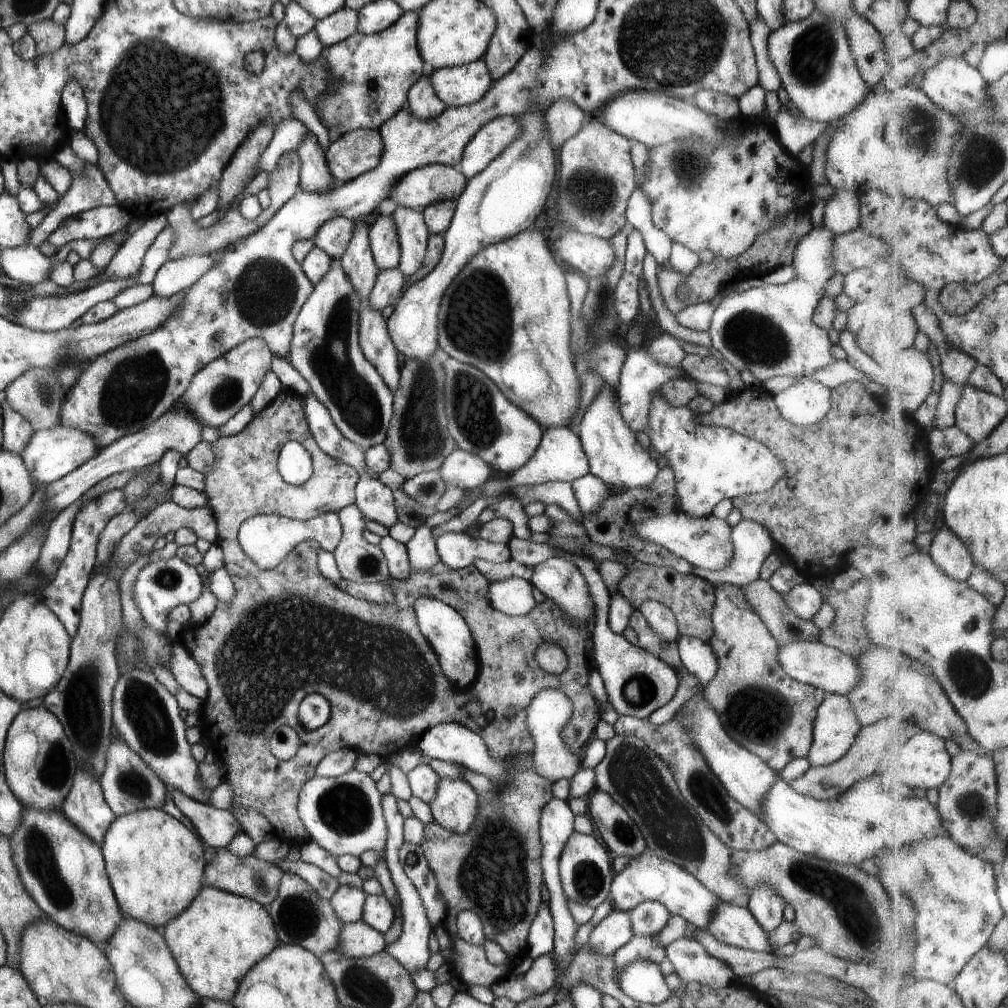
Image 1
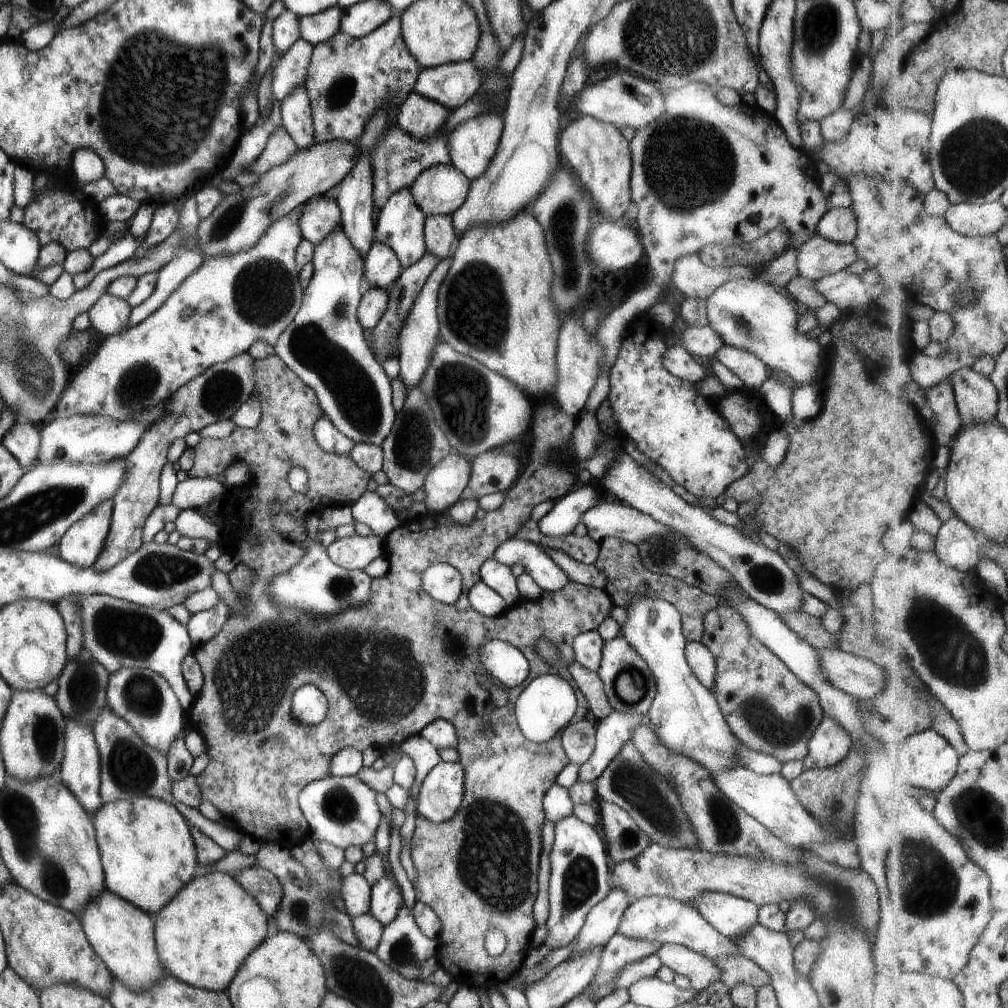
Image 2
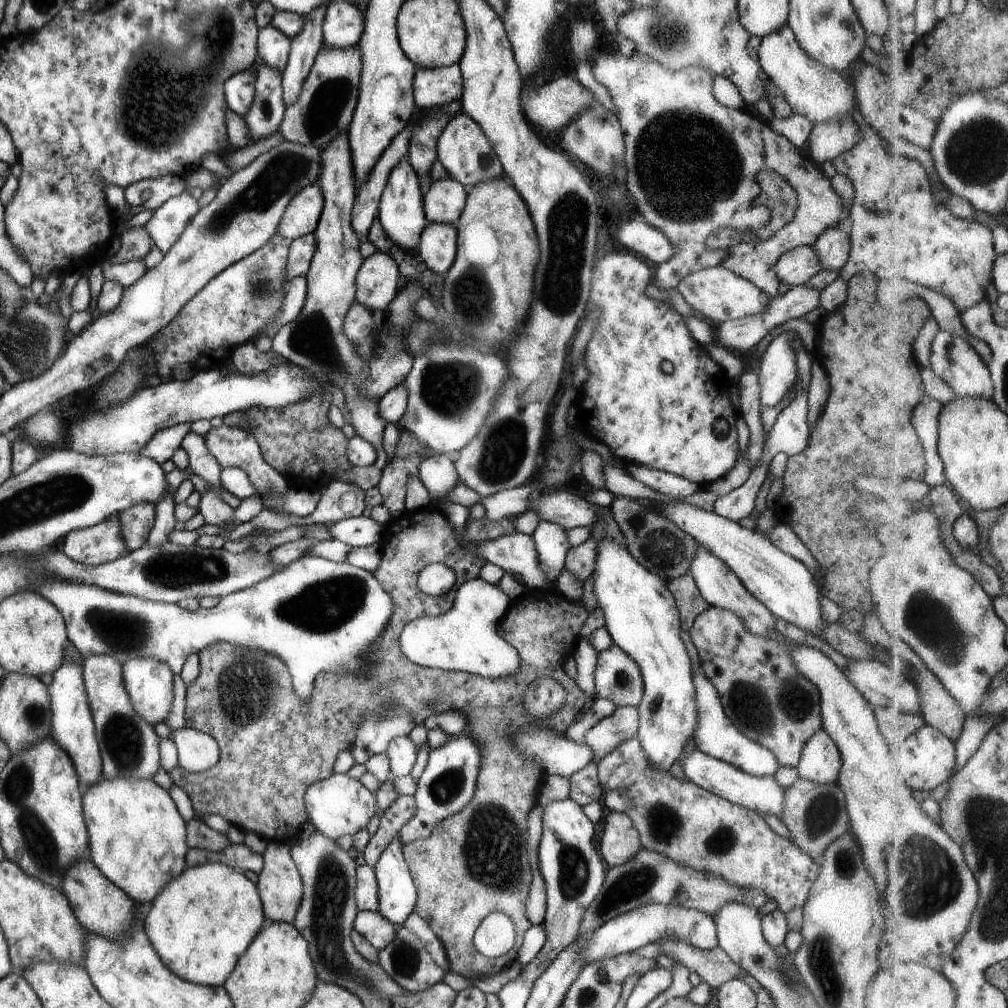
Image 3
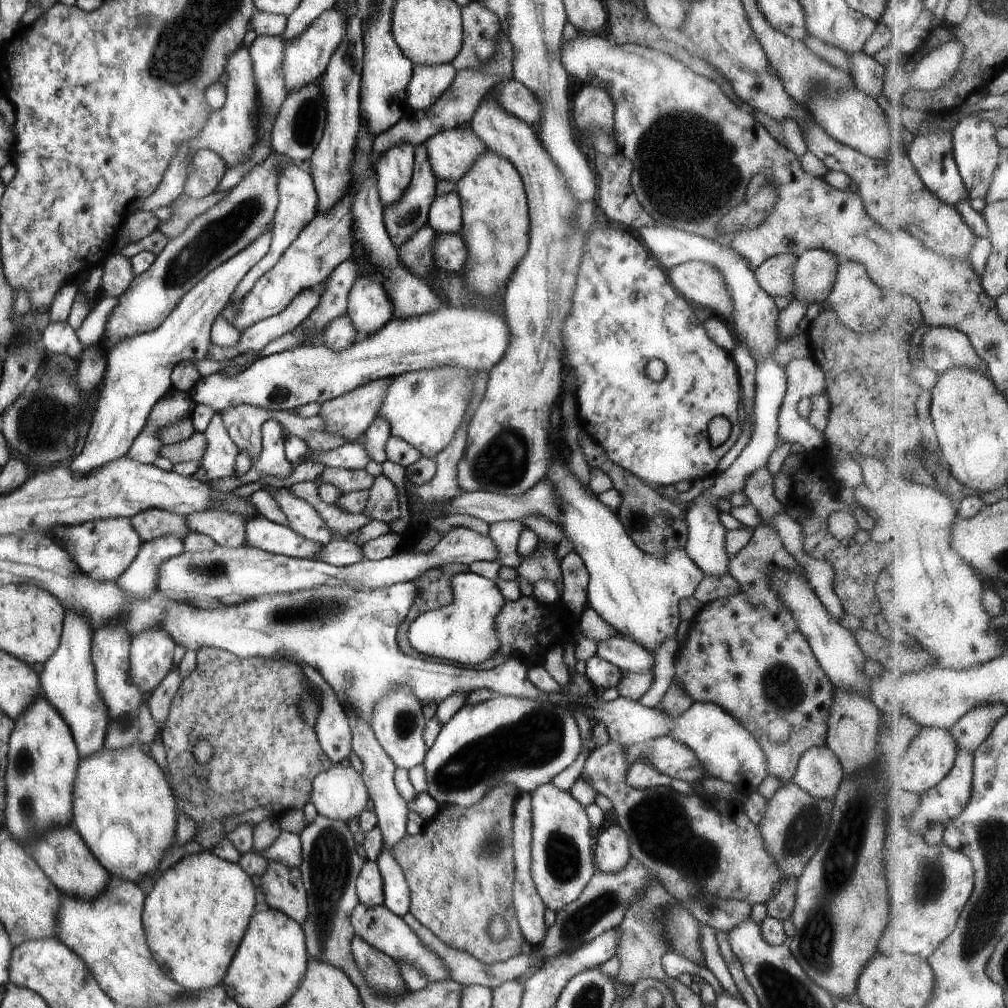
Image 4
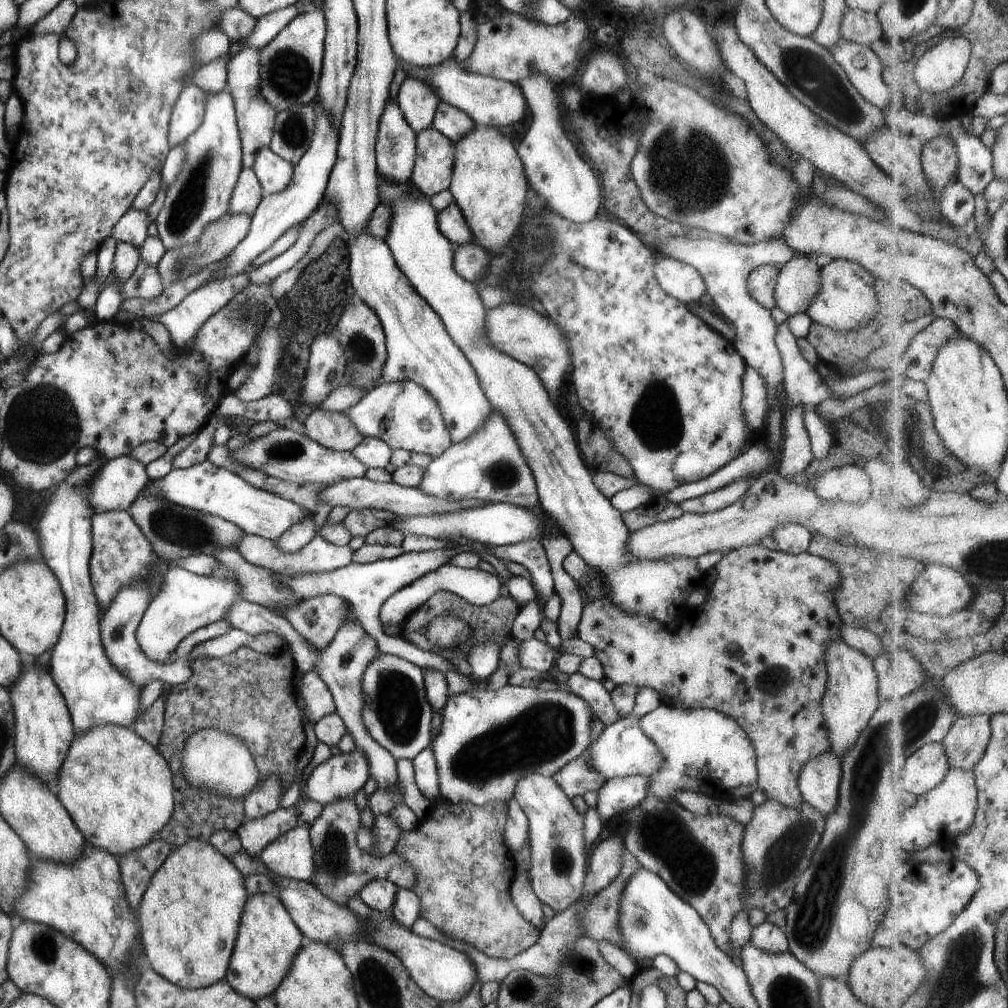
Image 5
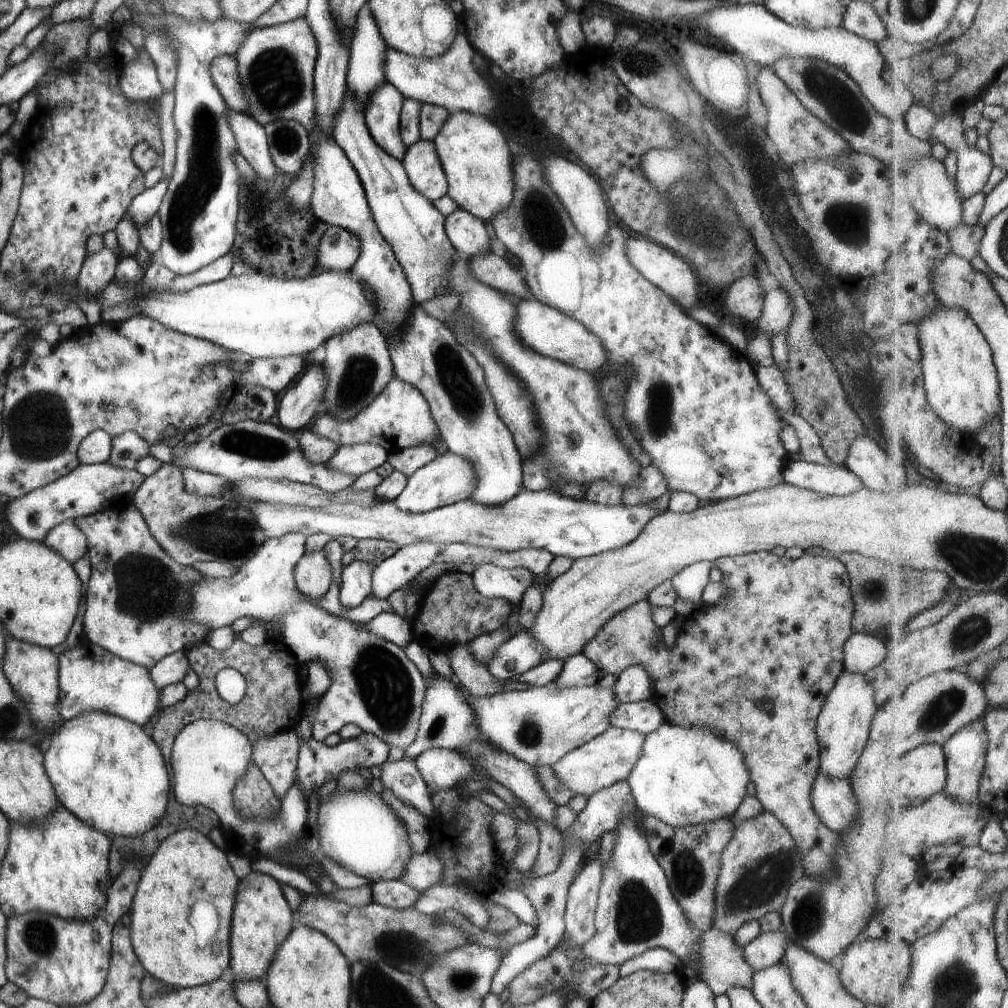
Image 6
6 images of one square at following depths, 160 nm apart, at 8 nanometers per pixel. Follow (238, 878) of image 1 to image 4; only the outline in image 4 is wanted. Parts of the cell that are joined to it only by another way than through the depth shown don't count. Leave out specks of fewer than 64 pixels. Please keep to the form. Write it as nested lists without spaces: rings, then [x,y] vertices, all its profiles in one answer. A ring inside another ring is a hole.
[[[267,861],[259,877],[259,888],[269,909],[278,910],[301,924],[306,915],[306,892],[297,872],[297,868],[288,869],[284,864]]]

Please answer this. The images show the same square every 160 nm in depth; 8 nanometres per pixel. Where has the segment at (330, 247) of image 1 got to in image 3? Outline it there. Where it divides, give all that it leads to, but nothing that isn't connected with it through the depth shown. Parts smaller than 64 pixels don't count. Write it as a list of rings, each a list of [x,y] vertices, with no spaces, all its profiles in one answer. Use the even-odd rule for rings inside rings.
[[[317,182],[295,193],[279,219],[276,232],[292,241],[315,230],[324,198]]]

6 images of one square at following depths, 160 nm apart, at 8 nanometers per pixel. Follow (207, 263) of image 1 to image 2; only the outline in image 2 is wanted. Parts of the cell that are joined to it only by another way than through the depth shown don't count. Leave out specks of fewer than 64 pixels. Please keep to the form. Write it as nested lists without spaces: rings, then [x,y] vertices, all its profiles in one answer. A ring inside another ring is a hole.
[[[179,248],[179,250],[173,254],[173,258],[171,258],[165,266],[161,266],[161,268],[157,270],[157,283],[151,295],[147,296],[138,306],[131,308],[127,326],[136,326],[139,322],[145,320],[147,316],[153,314],[153,312],[167,300],[169,294],[171,294],[189,274],[192,274],[202,262],[195,251]]]

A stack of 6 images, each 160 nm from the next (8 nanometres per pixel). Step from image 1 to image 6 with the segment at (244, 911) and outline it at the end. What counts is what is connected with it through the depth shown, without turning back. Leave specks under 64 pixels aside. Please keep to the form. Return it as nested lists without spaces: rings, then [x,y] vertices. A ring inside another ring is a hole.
[[[181,829],[159,843],[138,880],[128,912],[130,943],[143,972],[169,988],[196,987],[227,976],[230,942],[213,938],[219,928],[229,932],[238,885],[225,855],[208,836]]]

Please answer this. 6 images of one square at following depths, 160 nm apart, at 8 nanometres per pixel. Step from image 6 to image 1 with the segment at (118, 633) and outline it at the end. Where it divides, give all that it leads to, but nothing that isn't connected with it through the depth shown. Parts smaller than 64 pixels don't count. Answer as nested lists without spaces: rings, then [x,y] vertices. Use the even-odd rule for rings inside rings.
[[[113,489],[85,501],[79,507],[79,510],[76,510],[66,555],[62,558],[61,564],[54,575],[49,577],[49,584],[45,584],[45,588],[41,590],[41,598],[45,599],[47,608],[59,619],[70,637],[75,634],[79,624],[80,602],[93,568],[97,537],[110,518],[126,511],[125,499],[121,489]]]

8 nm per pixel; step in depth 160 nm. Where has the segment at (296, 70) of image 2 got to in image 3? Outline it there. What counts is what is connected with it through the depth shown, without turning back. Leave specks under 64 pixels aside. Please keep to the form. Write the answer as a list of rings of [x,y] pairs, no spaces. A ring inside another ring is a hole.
[[[253,64],[249,69],[256,74],[254,93],[250,107],[241,118],[254,143],[277,130],[286,106],[280,83],[282,71],[265,64]]]

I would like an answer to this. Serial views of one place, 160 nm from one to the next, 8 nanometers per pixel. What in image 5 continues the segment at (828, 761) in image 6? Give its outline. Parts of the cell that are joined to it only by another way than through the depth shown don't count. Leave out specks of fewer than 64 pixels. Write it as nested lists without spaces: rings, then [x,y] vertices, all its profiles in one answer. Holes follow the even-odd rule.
[[[837,639],[824,648],[824,665],[827,680],[821,697],[822,720],[828,732],[829,751],[840,760],[882,701],[877,692],[872,660],[866,654],[849,648],[845,642]]]

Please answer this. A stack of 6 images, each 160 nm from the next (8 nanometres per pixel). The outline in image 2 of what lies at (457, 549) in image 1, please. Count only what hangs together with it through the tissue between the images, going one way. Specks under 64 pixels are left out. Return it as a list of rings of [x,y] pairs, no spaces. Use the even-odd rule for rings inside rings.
[[[510,537],[507,538],[504,542],[501,542],[499,546],[493,552],[491,556],[492,560],[503,564],[511,568],[515,566],[523,567],[523,574],[527,574],[535,584],[539,586],[539,589],[543,591],[553,592],[562,590],[568,583],[567,574],[553,560],[549,557],[549,554],[545,552],[542,546],[535,544],[535,542],[530,542],[529,540],[519,539]]]

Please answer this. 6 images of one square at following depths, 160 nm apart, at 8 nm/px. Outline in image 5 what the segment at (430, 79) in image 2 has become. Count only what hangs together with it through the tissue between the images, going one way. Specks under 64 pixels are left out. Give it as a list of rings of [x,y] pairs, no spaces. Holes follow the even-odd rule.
[[[405,77],[399,85],[396,103],[405,122],[417,134],[432,123],[432,118],[439,104],[439,97],[423,81]]]

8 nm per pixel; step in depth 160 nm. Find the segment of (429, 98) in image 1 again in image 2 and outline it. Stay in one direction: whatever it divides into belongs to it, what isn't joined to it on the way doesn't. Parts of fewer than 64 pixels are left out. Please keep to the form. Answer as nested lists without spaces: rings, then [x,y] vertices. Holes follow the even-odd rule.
[[[410,91],[396,110],[396,126],[419,142],[425,142],[429,136],[439,134],[450,112],[439,102]]]

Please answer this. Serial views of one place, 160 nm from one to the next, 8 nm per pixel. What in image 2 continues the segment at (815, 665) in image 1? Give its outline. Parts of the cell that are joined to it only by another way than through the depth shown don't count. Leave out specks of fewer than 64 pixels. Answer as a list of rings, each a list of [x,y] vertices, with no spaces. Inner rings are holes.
[[[817,650],[817,656],[819,656],[821,672],[823,672],[825,678],[829,678],[831,686],[841,690],[841,692],[845,692],[845,694],[851,694],[858,702],[875,698],[885,688],[886,673],[869,660],[842,652],[841,650]]]

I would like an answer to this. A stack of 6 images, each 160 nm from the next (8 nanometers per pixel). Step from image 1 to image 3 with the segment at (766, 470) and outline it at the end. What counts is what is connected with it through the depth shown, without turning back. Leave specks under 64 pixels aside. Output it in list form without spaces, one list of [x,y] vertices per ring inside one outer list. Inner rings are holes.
[[[625,249],[615,250],[593,265],[587,308],[599,308],[599,320],[585,346],[585,368],[589,370],[589,376],[583,396],[577,400],[575,420],[585,436],[606,445],[625,463],[647,465],[676,474],[705,488],[725,476],[737,458],[735,421],[739,415],[729,402],[732,379],[691,337],[676,311],[663,301],[645,297],[643,291],[651,283],[649,278],[649,268],[639,256]],[[661,360],[671,362],[671,374],[659,370]],[[717,419],[725,419],[728,424],[728,432],[722,437],[713,430]]]

